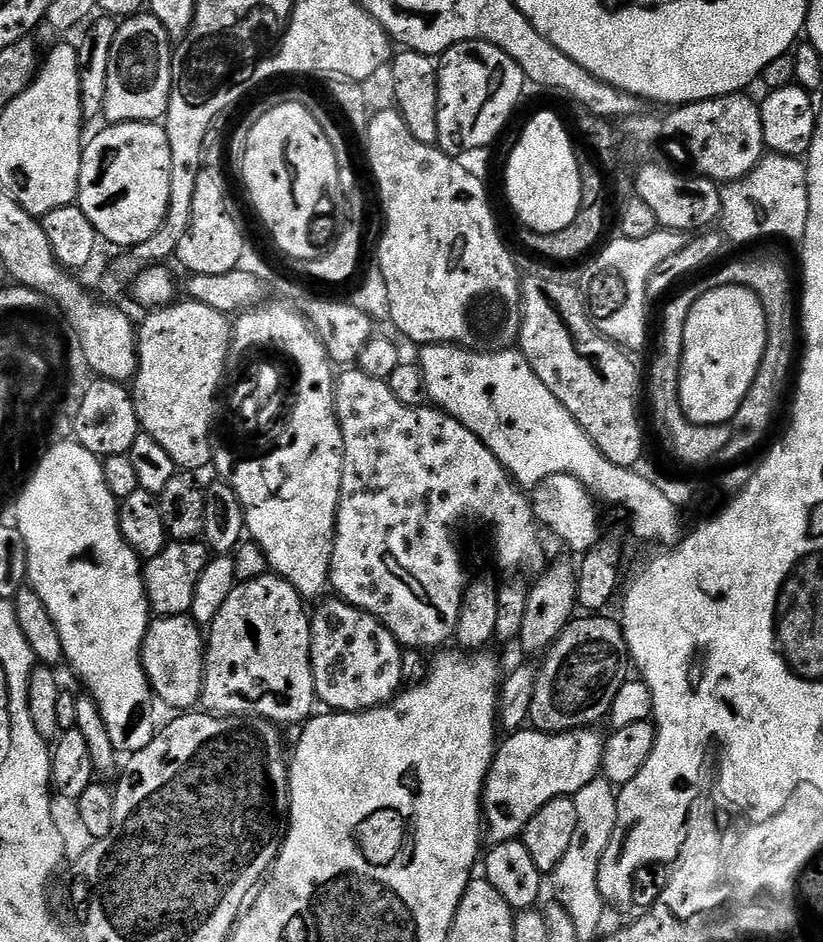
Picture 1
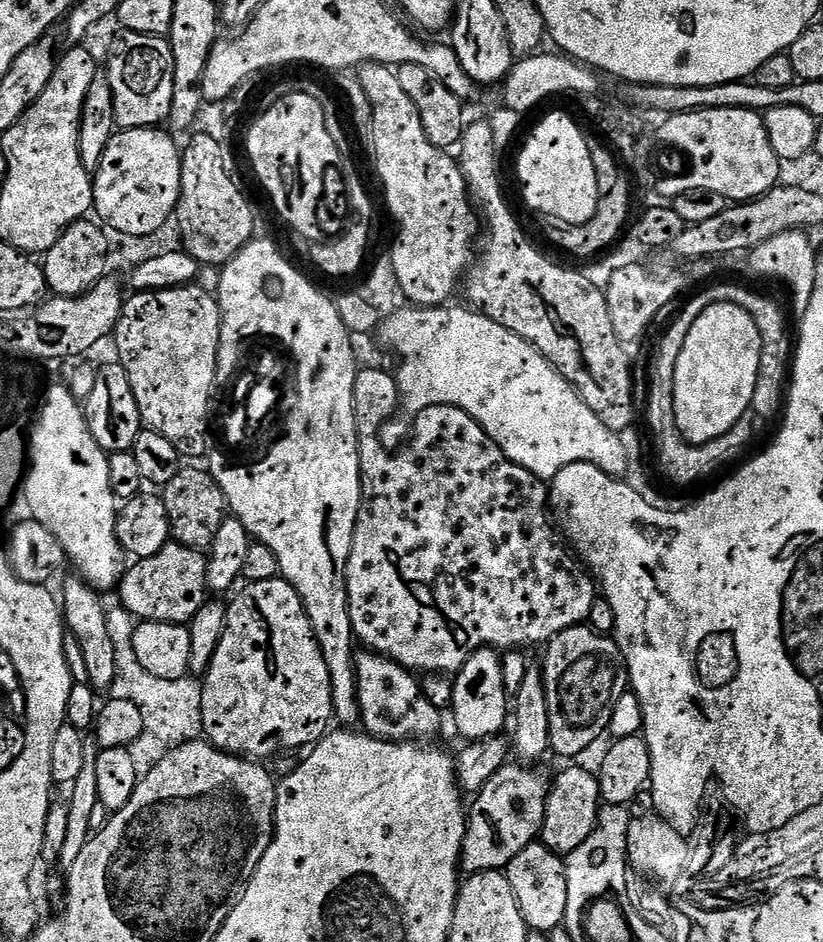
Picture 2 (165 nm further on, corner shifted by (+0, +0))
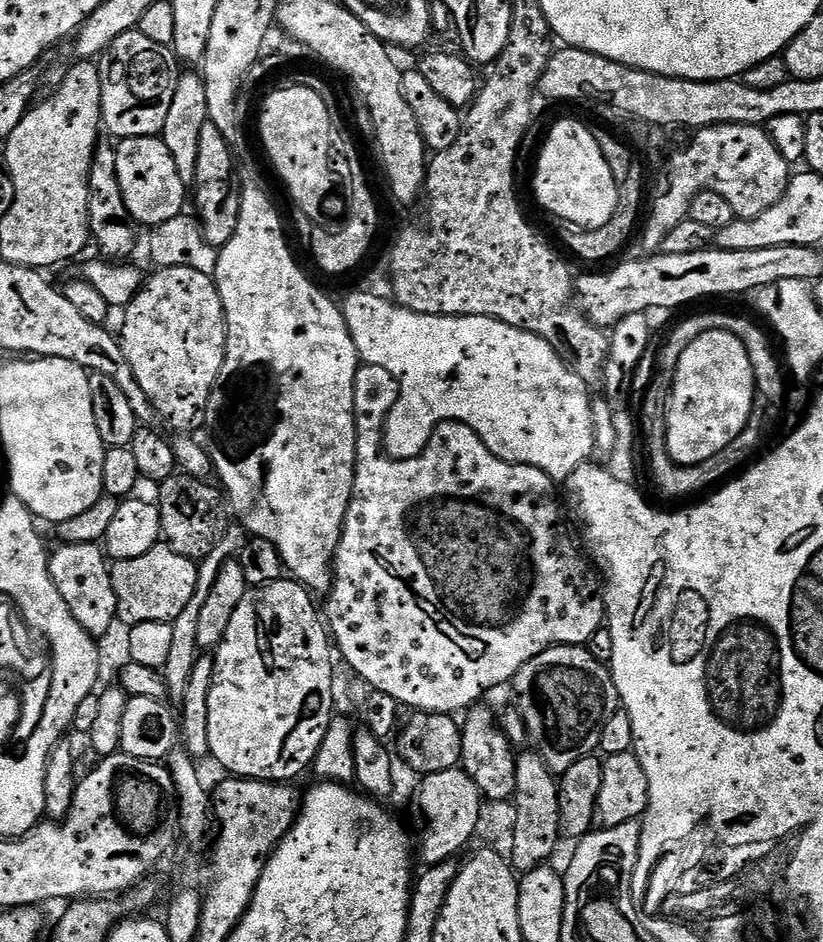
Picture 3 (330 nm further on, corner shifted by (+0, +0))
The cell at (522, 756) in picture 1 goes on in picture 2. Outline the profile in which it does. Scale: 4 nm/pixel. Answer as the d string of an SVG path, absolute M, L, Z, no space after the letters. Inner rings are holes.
M509 762L497 770L494 778L482 786L482 790L475 793L473 804L467 813L468 829L464 835L464 849L460 855L460 866L465 873L473 872L498 872L507 869L508 863L514 859L526 846L537 843L540 827L544 825L546 802L548 801L549 781L544 781L540 772L535 772L535 767L525 766L520 762Z

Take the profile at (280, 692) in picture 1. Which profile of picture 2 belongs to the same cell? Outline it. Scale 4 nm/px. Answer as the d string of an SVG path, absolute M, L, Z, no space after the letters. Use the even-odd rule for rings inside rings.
M287 580L254 582L242 588L235 593L236 601L228 604L228 621L222 642L202 677L204 736L215 748L245 758L272 756L283 748L307 749L317 740L324 739L334 720L326 658L322 658L322 650L312 633L300 595Z

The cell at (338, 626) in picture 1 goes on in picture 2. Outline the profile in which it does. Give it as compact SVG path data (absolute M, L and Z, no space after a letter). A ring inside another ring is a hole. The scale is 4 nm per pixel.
M371 650L356 654L356 681L362 728L377 740L428 742L440 728L440 712L424 697L415 675Z

